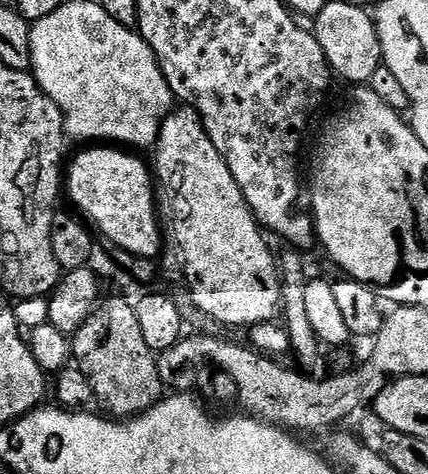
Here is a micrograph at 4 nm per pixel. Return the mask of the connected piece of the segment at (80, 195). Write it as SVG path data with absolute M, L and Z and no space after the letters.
M102 148L106 150L86 150L74 158L70 166L70 175L65 175L64 186L70 189L70 198L87 214L85 217L98 225L97 233L103 238L112 240L120 249L140 257L157 259L158 249L162 246L162 234L158 231L158 214L154 211L154 190L152 174L138 158L133 158L130 153L122 148Z

